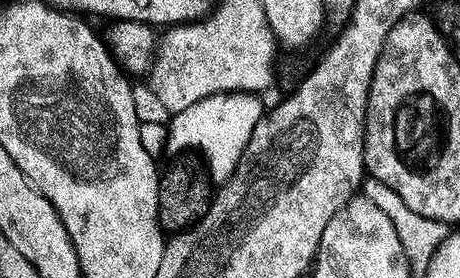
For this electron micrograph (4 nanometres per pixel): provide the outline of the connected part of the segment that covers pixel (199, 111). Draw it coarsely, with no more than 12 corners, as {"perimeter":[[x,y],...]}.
{"perimeter":[[255,93],[214,94],[166,126],[169,148],[200,149],[227,182],[266,106]]}

